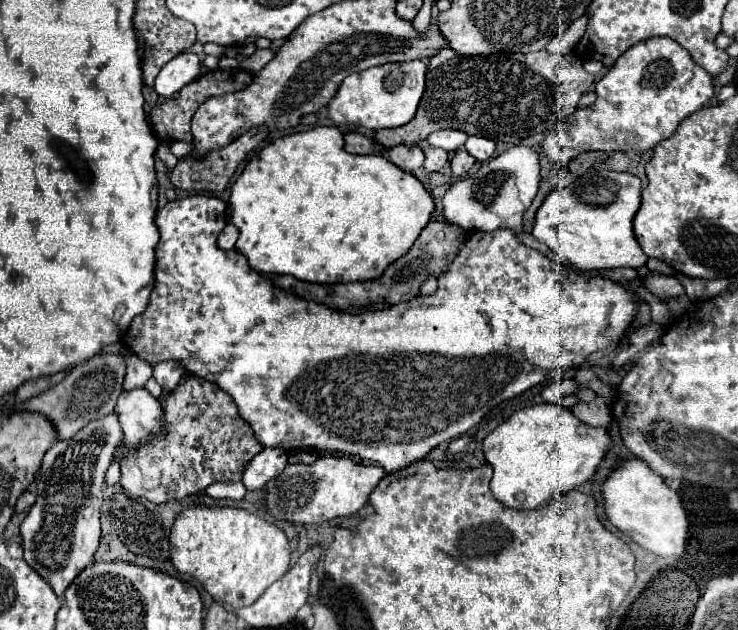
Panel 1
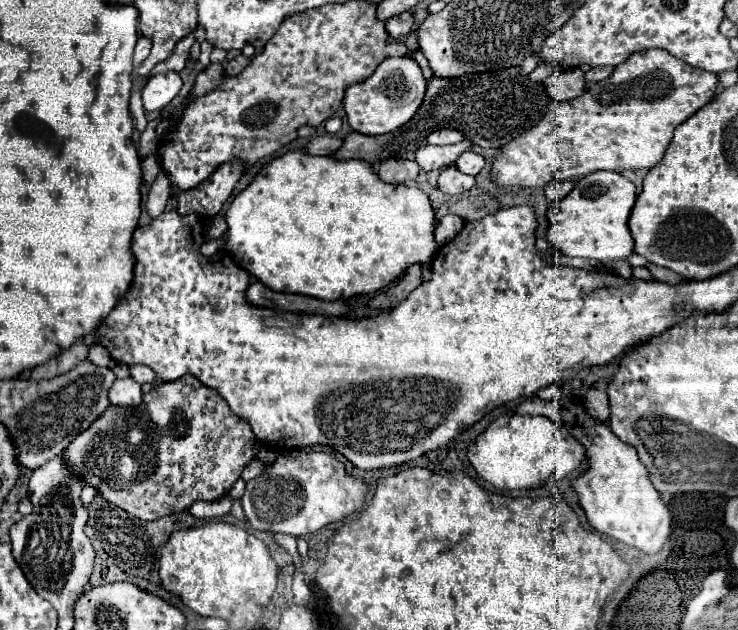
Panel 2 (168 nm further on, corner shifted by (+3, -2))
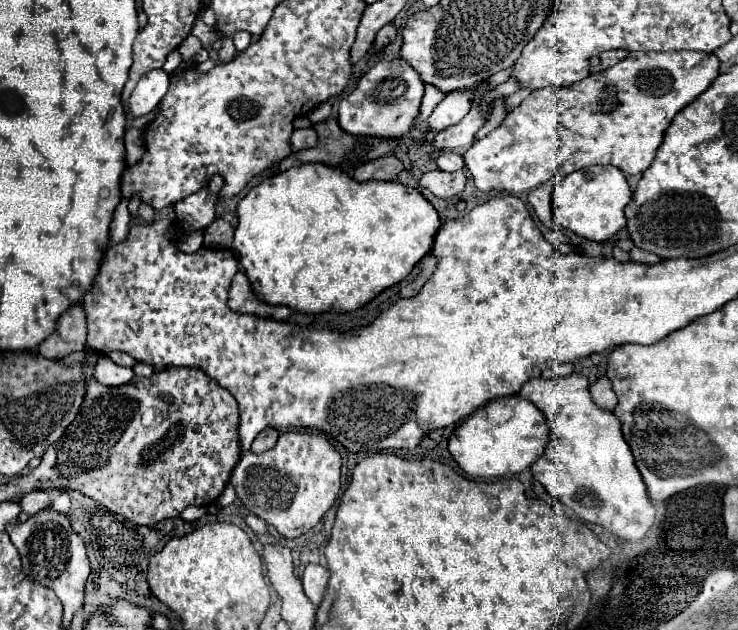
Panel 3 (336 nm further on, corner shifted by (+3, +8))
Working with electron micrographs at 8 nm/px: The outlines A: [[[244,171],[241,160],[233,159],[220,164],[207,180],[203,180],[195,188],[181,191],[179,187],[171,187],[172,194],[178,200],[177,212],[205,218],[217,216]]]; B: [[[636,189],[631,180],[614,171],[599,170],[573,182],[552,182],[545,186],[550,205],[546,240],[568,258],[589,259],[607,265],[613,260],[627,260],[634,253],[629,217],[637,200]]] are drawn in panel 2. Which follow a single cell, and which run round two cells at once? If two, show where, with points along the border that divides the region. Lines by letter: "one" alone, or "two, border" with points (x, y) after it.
A: one
B: two, border (575, 181), (571, 190), (550, 206)

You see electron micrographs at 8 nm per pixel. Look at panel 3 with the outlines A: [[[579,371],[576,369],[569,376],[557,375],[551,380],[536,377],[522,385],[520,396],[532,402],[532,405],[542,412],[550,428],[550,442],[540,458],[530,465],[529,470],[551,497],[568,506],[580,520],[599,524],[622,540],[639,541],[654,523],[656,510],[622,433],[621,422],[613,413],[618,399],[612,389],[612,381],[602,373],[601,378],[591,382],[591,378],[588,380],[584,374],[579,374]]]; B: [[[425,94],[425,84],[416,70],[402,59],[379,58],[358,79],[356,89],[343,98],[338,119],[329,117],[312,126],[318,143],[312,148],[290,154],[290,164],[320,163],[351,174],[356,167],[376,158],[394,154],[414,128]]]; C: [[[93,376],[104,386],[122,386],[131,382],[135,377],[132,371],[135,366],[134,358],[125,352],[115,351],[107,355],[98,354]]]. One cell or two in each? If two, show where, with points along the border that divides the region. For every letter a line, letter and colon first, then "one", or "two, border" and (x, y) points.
A: two, border (590, 381), (588, 387), (592, 400), (600, 407), (612, 411)
B: two, border (337, 120), (337, 124), (345, 132), (353, 135), (366, 135), (401, 141)
C: two, border (106, 355), (116, 363), (132, 368)

